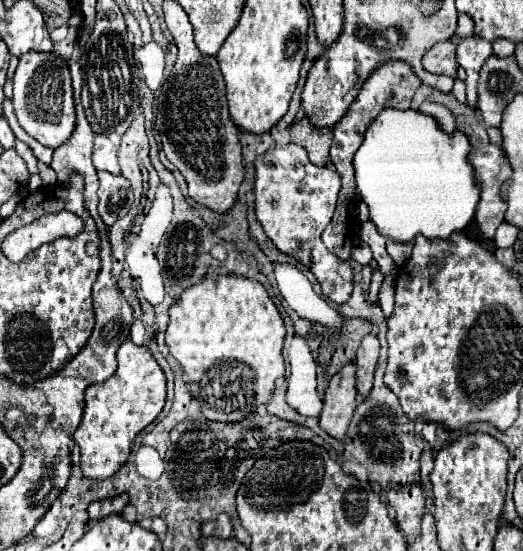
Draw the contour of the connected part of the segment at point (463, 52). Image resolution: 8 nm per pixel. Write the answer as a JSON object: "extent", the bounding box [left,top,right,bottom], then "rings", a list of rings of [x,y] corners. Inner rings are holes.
{"extent":[456,35,492,107],"rings":[[[470,35],[470,37],[456,37],[456,55],[458,55],[458,63],[466,69],[468,77],[466,77],[466,93],[468,93],[468,105],[474,107],[476,103],[476,81],[478,81],[478,71],[482,69],[482,65],[486,63],[486,59],[492,55],[492,43]]]}

